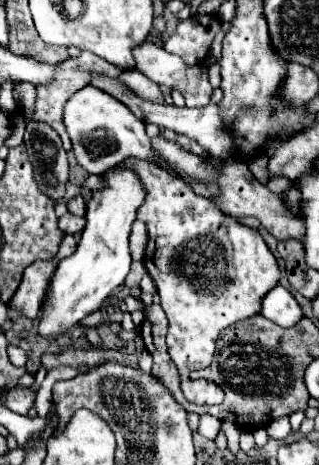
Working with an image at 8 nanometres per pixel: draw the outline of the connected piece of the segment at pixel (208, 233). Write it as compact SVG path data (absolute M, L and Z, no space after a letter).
M133 157L119 163L117 167L133 169L147 191L143 205L137 209L137 219L141 219L149 231L149 243L145 249L145 267L155 281L157 293L161 297L161 307L169 319L167 333L169 355L177 365L179 373L189 375L193 369L203 369L211 365L215 357L213 355L215 341L221 329L261 311L261 299L279 281L277 261L257 229L241 225L237 219L225 215L209 199L195 195L189 189L189 185L185 185L179 177L151 165L149 161Z

